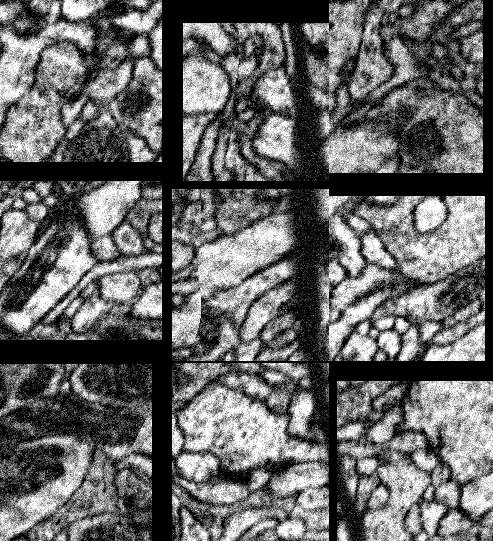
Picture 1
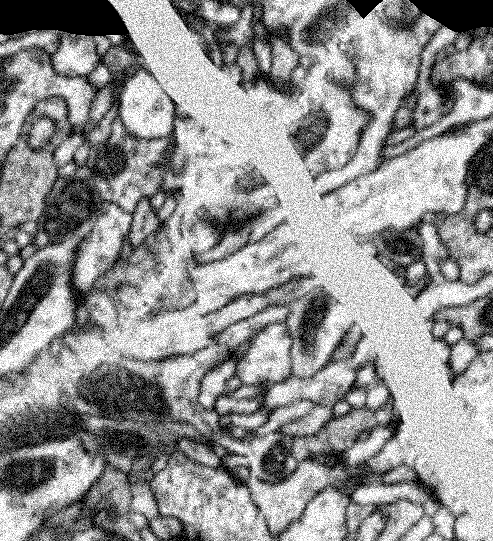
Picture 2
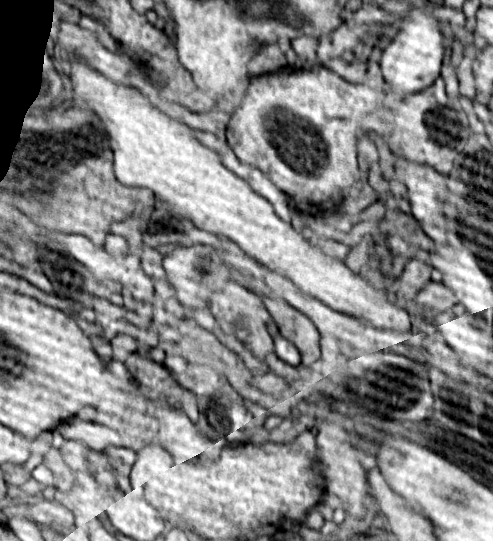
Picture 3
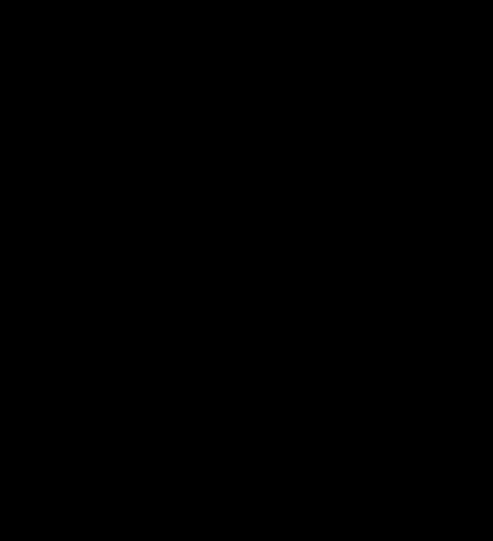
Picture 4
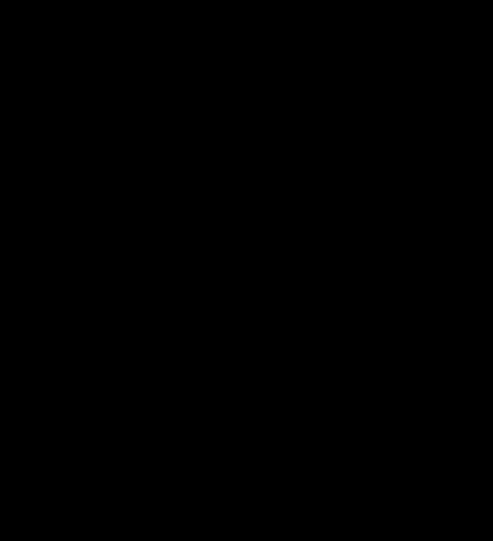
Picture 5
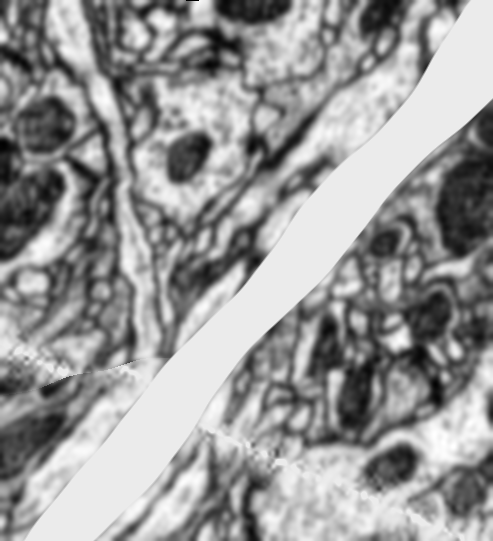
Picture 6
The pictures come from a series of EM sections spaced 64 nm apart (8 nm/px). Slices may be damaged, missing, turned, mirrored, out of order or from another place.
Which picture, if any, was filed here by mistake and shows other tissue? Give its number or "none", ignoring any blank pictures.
none

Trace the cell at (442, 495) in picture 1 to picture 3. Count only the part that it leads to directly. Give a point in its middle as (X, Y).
(43, 442)

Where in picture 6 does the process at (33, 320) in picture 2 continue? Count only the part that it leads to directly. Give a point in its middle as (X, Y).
(42, 215)

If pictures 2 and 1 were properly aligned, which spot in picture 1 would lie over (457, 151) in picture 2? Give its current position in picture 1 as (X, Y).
(395, 120)

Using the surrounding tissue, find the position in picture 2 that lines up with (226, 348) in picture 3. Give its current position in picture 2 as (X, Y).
(276, 387)

